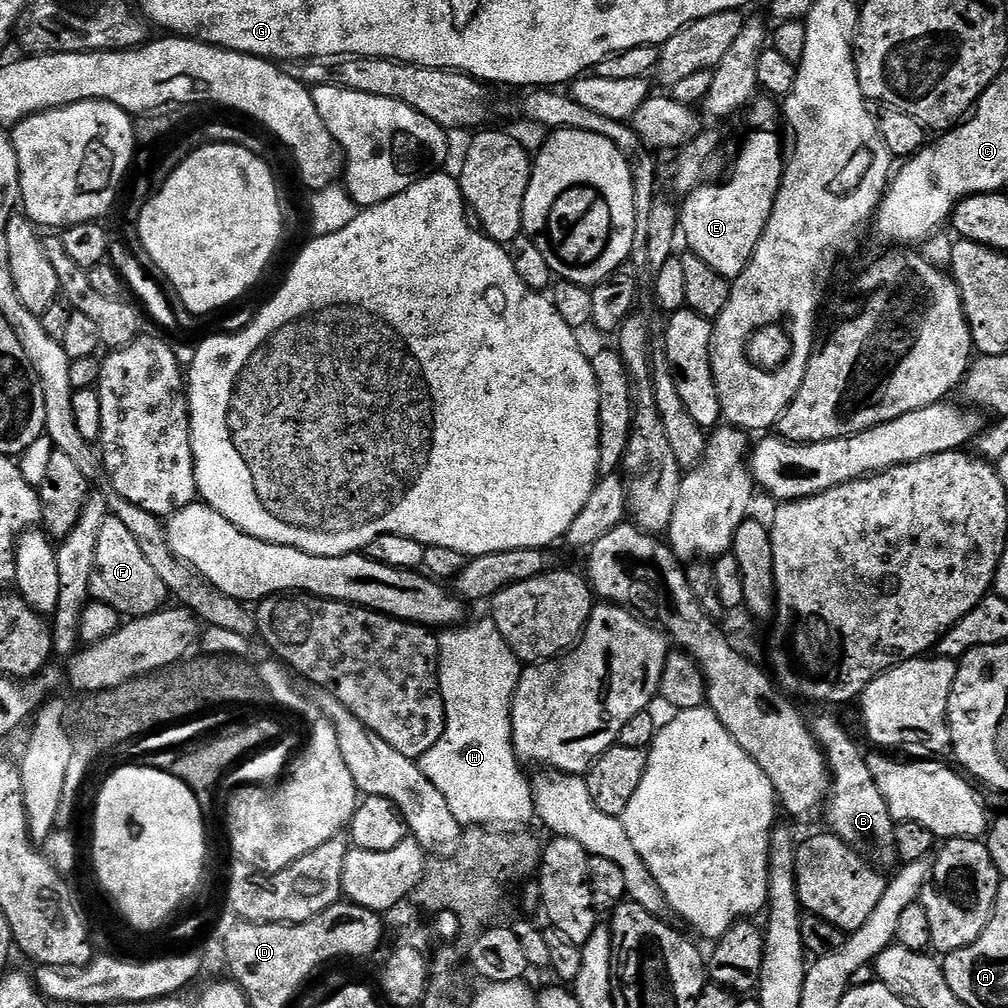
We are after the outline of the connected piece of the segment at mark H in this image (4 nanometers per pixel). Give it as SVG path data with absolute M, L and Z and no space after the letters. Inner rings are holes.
M484 618L477 624L467 624L448 626L439 633L444 733L418 763L426 778L438 786L442 798L446 798L454 818L458 818L462 826L528 826L536 814L532 785L529 777L524 777L520 770L522 766L512 745L512 699L520 681L522 662L512 653L492 619Z

